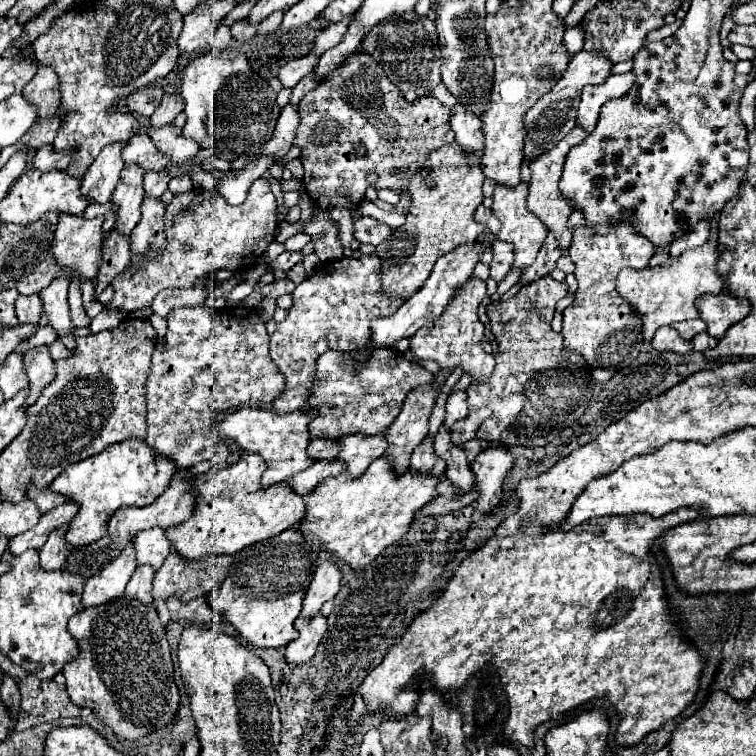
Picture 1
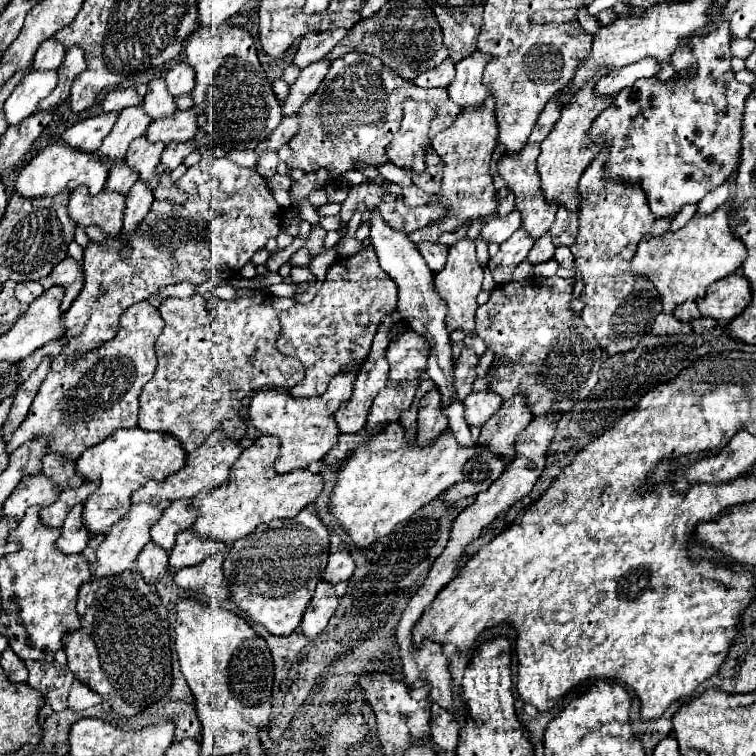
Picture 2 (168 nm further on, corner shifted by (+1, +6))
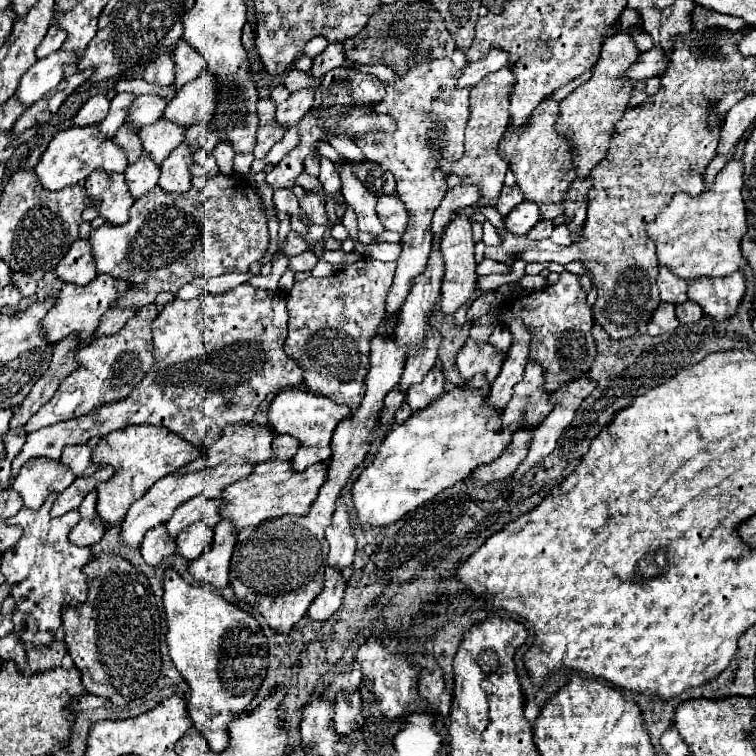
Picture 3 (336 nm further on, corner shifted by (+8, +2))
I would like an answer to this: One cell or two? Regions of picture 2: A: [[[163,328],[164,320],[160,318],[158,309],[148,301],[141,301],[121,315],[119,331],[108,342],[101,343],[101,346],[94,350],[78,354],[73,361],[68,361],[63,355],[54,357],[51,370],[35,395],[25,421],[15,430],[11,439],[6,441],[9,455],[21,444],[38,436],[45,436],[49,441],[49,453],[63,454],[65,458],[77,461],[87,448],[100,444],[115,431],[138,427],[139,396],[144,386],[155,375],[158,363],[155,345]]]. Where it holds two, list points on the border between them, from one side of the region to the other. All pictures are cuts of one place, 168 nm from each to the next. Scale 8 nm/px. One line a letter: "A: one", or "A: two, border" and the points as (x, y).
A: one

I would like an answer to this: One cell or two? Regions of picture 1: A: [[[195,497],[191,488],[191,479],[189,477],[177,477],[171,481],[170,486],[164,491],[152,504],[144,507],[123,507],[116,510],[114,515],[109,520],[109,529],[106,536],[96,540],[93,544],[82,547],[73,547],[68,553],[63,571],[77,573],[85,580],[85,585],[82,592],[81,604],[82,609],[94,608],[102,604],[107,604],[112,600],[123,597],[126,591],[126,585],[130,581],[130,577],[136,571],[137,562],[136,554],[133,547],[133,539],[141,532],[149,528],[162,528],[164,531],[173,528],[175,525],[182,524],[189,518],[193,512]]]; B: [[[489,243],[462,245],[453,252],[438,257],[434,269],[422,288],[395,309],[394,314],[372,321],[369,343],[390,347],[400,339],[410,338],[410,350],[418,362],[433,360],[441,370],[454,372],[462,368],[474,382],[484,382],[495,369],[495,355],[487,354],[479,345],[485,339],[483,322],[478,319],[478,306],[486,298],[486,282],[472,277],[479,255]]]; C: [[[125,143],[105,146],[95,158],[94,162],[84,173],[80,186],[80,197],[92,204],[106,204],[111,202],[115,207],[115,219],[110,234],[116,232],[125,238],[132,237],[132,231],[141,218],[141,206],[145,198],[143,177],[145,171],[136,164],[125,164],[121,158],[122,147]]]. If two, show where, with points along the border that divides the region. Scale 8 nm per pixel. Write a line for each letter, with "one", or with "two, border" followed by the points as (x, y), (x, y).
A: two, border (132, 542), (98, 573), (95, 573), (85, 581)
B: two, border (471, 277), (459, 287), (437, 317), (409, 337)
C: two, border (125, 164), (119, 172), (109, 200)

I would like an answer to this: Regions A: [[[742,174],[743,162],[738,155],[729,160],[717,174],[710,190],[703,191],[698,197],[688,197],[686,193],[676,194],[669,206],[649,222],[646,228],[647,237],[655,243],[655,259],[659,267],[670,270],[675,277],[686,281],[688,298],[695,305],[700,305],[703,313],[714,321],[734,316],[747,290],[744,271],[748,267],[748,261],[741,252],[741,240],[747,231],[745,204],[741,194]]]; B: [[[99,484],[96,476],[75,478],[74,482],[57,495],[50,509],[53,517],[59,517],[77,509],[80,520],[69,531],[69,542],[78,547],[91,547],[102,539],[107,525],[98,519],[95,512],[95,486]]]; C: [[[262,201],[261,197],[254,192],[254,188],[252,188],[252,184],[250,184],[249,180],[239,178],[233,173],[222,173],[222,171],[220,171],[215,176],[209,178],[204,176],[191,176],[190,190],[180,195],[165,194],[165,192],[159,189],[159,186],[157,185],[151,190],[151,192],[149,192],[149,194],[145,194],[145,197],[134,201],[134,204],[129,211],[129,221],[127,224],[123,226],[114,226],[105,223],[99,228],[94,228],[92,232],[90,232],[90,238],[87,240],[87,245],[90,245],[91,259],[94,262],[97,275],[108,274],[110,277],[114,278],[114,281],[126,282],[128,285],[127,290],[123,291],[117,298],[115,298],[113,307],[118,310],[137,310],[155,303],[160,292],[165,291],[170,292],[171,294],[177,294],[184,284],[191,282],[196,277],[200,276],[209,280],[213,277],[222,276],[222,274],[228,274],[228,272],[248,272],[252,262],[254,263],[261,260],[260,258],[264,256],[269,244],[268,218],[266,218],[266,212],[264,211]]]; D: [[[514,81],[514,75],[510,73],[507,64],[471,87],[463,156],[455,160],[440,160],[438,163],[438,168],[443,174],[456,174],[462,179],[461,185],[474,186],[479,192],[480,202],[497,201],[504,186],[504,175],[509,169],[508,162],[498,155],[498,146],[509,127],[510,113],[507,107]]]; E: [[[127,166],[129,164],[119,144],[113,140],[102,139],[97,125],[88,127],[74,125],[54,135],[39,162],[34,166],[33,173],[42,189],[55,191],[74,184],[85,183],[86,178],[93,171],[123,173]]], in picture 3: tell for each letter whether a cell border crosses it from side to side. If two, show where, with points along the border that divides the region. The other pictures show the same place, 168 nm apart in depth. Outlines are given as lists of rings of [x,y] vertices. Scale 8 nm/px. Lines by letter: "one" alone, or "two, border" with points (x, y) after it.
A: two, border (743, 272), (739, 270), (723, 276), (708, 276), (688, 283)
B: two, border (94, 491), (90, 491), (81, 500), (77, 509)
C: one
D: one
E: one

